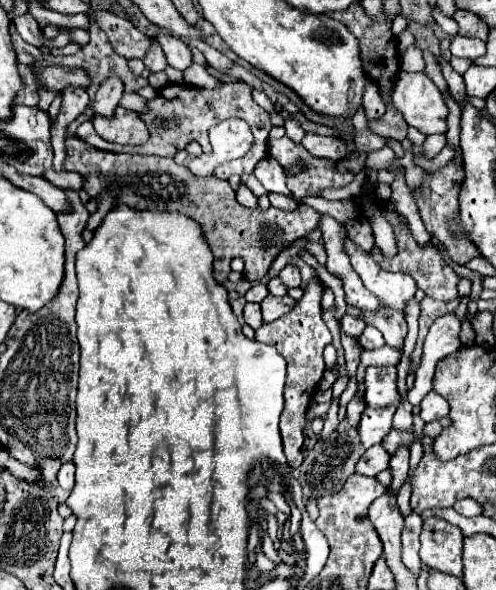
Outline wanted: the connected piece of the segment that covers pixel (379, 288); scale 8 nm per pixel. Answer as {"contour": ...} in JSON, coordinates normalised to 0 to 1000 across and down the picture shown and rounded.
{"contour":[[[698,407],[694,417],[706,434],[710,454],[730,471],[738,492],[758,498],[778,522],[806,522],[815,529],[823,519],[823,508],[835,505],[835,495],[839,495],[835,471],[827,471],[827,464],[810,464],[810,461],[794,464],[794,461],[770,458],[746,437],[746,431],[718,420],[710,407]]]}

